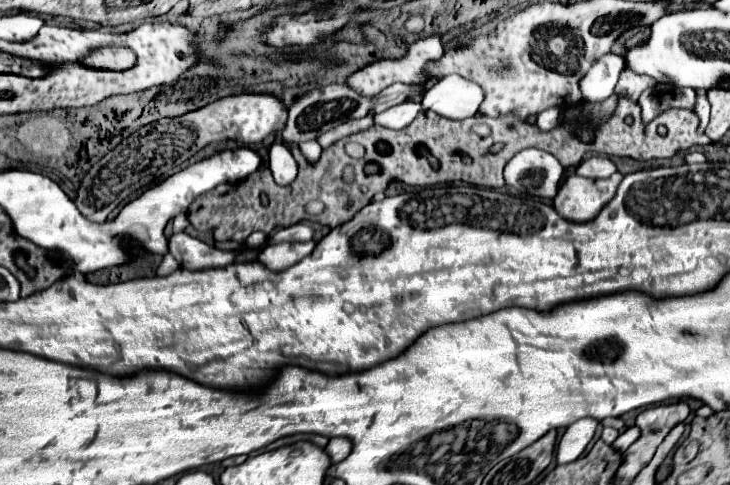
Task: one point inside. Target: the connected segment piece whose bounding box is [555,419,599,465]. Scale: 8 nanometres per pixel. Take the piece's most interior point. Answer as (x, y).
(576, 438)

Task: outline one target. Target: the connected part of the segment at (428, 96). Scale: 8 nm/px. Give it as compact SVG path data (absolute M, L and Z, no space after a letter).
M447 75L433 83L421 99L425 111L433 111L445 119L467 119L479 111L479 105L485 99L485 91L461 77L461 75Z

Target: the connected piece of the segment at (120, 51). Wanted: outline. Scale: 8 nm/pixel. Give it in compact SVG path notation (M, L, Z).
M99 47L85 55L81 63L99 71L127 71L137 65L137 55L129 47Z

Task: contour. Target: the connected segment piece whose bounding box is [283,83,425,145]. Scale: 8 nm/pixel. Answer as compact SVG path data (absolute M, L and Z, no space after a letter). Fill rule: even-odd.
M393 83L391 87L383 89L375 97L359 95L357 91L351 91L351 87L345 87L345 85L327 85L323 89L315 89L303 97L299 97L295 101L295 105L289 109L289 119L287 119L287 125L283 129L283 141L285 141L285 145L299 145L303 141L317 139L319 135L335 129L337 125L341 125L349 119L363 119L367 115L377 115L377 113L381 113L393 105L403 103L409 95L415 95L423 89L425 89L425 85L423 87L409 87L403 83Z

